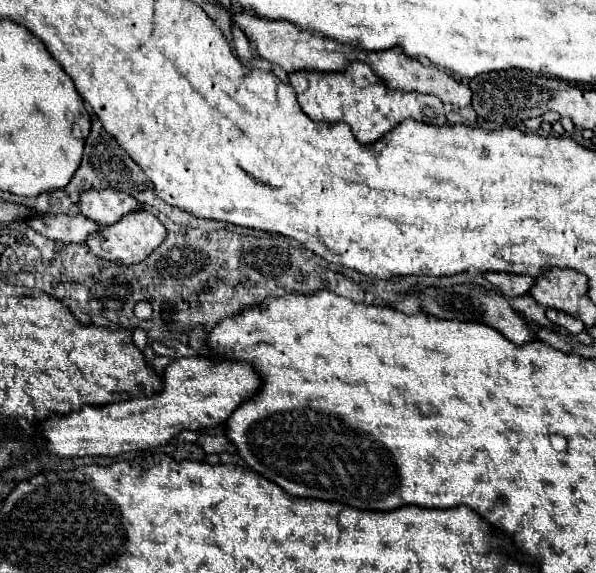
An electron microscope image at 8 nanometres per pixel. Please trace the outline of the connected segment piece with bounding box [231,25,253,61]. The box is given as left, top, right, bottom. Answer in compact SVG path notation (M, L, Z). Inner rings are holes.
M231 25L231 33L233 33L233 39L235 39L235 53L241 57L241 59L245 59L245 61L249 61L249 59L253 59L253 51L251 51L251 47L249 47L249 41L247 41L247 37L245 37L245 33L239 29L239 27L235 27L235 25Z

